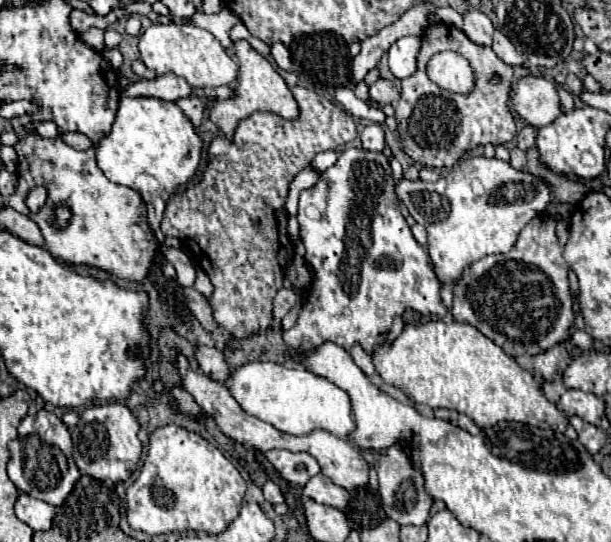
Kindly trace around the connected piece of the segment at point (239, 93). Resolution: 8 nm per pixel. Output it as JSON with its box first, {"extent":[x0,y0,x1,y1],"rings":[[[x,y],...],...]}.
{"extent":[210,40,298,138],"rings":[[[246,40],[234,42],[234,54],[240,64],[238,84],[234,86],[234,96],[224,98],[224,100],[214,100],[212,108],[210,108],[210,120],[214,124],[218,124],[218,128],[228,138],[232,138],[232,132],[238,126],[238,122],[256,110],[268,110],[268,112],[274,112],[282,118],[296,118],[298,116],[296,100],[294,100],[292,92],[288,90],[286,82],[282,80],[282,76],[272,68],[272,64],[264,56],[260,56]]]}

